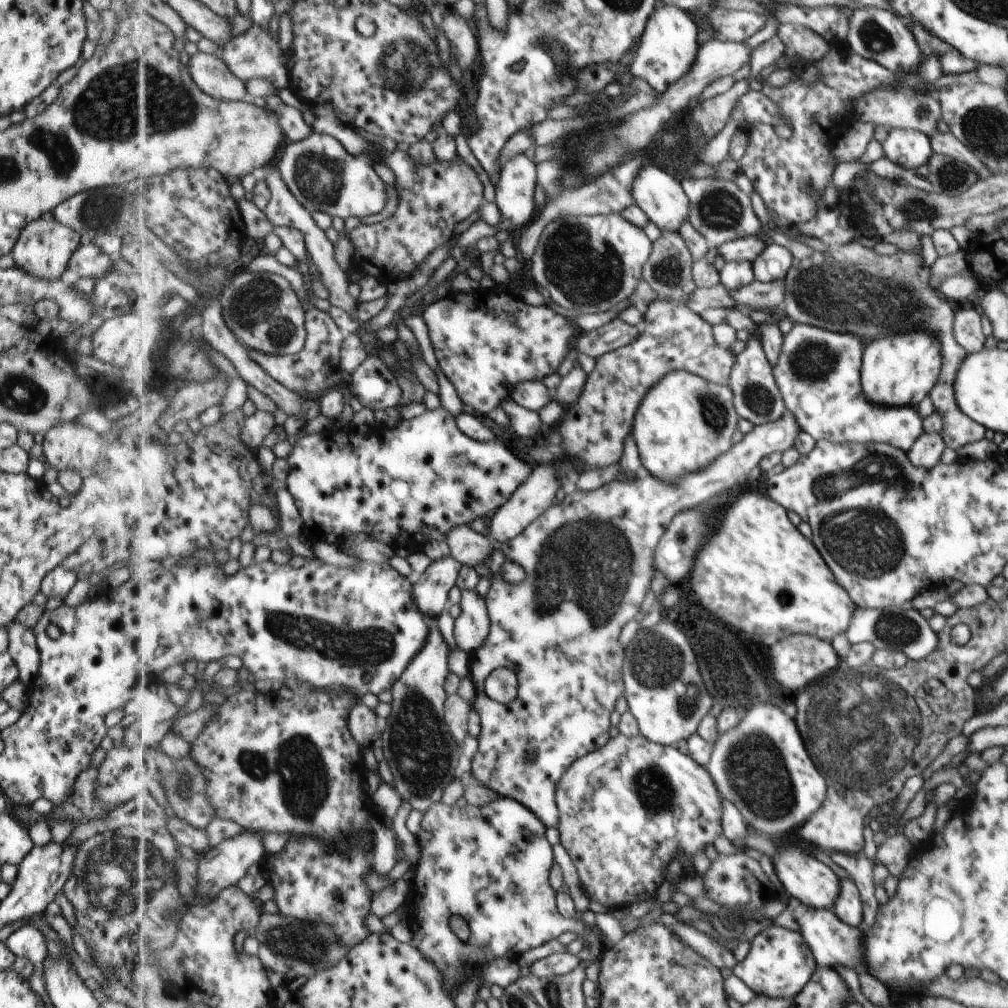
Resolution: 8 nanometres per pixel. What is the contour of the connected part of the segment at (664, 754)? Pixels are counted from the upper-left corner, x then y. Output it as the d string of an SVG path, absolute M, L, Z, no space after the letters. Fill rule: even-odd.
M620 733L610 739L605 746L575 761L568 772L561 777L556 799L558 800L560 810L560 825L557 827L560 836L559 842L567 850L573 864L575 864L583 888L587 888L585 894L591 896L589 900L598 902L605 906L607 910L615 908L615 906L621 906L621 904L641 904L641 902L651 900L651 898L654 899L659 886L666 879L665 872L669 862L673 862L677 858L677 854L680 856L679 862L682 868L687 872L687 868L692 866L691 856L693 854L703 850L703 846L715 842L719 838L719 834L723 834L726 837L723 825L724 808L722 807L722 794L718 791L712 779L712 774L708 769L701 766L691 755L679 752L677 747L661 745L650 741L648 738L645 738L645 735L641 734L628 737Z

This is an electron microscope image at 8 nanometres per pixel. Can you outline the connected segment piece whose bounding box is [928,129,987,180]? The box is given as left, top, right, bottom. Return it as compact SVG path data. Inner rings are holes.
M935 129L929 136L932 152L946 155L956 161L965 163L972 171L976 172L976 177L979 180L981 170L987 169L983 162L981 162L964 144L961 144L955 136L949 131L941 132Z

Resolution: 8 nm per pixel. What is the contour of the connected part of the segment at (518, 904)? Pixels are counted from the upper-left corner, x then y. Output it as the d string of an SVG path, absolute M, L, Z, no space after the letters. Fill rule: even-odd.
M499 796L497 800L493 801L487 806L475 806L467 802L466 806L459 808L456 804L447 806L442 802L437 802L433 808L429 808L427 812L423 813L423 822L421 822L421 835L417 835L417 839L421 846L421 856L419 856L418 866L415 868L415 878L413 884L418 890L418 904L415 910L416 918L419 920L420 927L412 928L413 938L411 944L416 946L432 963L435 963L441 974L444 976L444 984L453 997L457 996L466 980L475 977L482 968L495 959L515 959L520 958L524 952L528 950L543 946L547 942L553 942L555 938L561 938L561 934L565 932L575 932L577 937L582 940L584 934L588 931L586 924L581 920L568 919L560 913L558 909L558 891L556 891L550 881L550 873L553 861L553 845L547 840L547 827L544 822L523 803L511 797ZM460 915L468 924L470 928L470 936L466 941L461 941L457 938L457 934L451 930L451 918Z

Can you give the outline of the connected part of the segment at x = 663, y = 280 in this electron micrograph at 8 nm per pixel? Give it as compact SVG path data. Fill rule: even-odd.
M661 231L660 237L653 241L651 256L649 256L645 268L641 270L641 278L659 293L659 299L671 299L687 305L690 302L690 295L698 289L694 279L693 264L691 252L681 236L677 233Z

